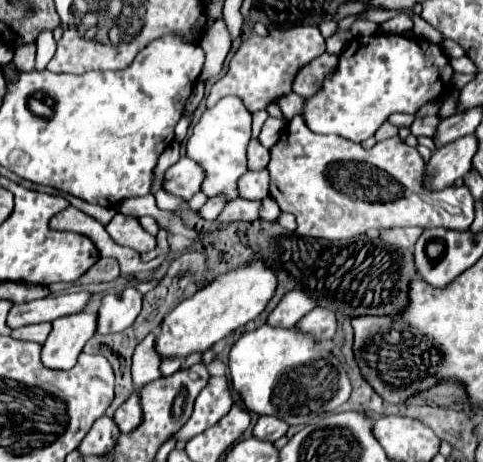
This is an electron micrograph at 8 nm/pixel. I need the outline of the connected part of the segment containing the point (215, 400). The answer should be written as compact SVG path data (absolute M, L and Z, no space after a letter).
M211 376L207 386L197 396L193 416L175 434L175 438L177 440L193 438L195 434L199 434L205 428L219 422L219 418L223 418L223 414L227 414L227 410L231 410L231 406L233 406L233 398L231 398L231 392L229 392L227 378L225 376Z

